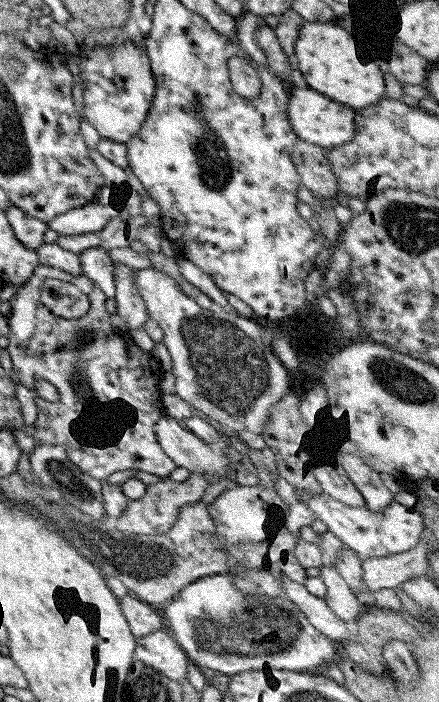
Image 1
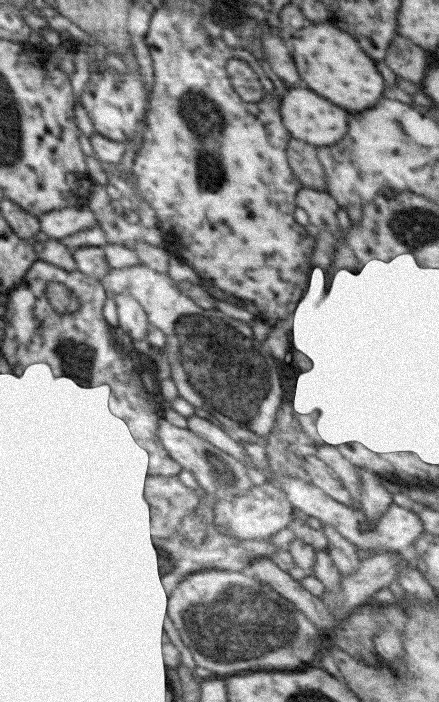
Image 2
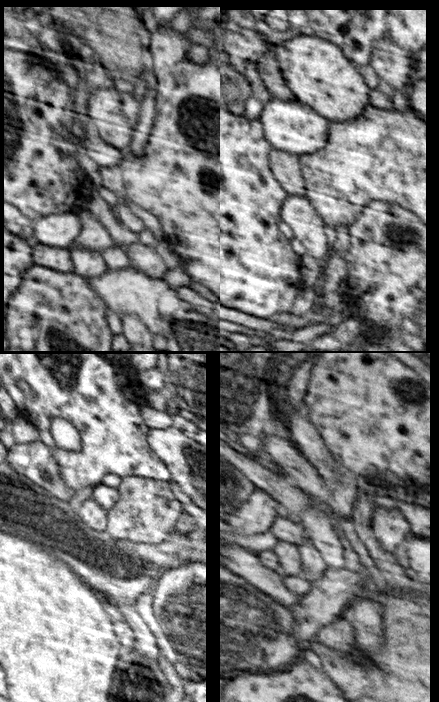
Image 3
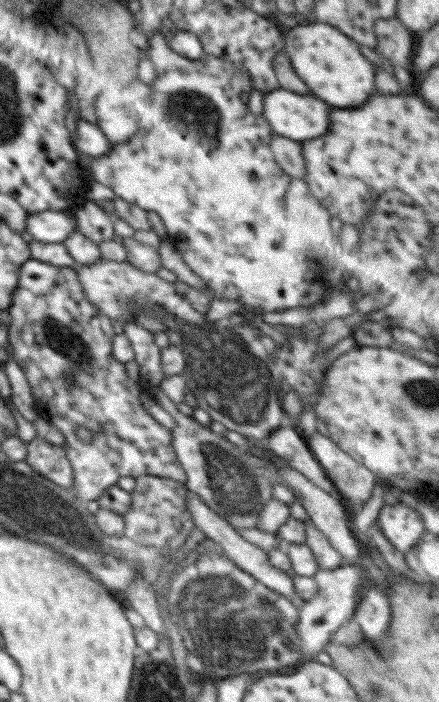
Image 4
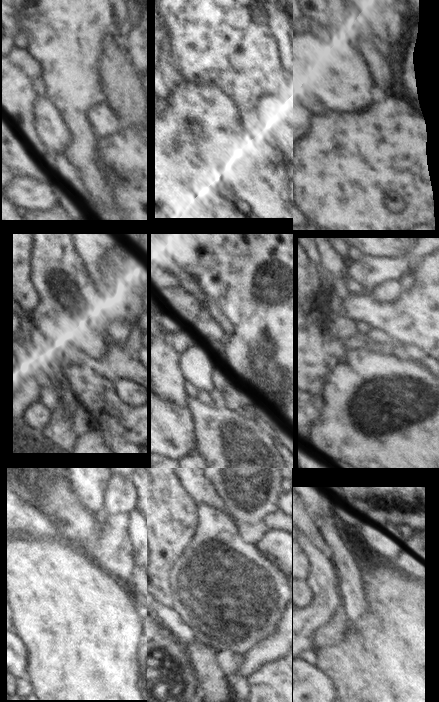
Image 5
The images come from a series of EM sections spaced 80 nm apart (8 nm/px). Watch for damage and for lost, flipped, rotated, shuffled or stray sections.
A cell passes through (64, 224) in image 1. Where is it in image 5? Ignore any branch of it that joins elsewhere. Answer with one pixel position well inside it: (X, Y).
(25, 193)

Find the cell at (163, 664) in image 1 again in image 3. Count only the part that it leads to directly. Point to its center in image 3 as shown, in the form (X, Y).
(145, 641)

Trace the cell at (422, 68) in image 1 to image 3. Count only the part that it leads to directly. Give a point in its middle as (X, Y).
(392, 64)

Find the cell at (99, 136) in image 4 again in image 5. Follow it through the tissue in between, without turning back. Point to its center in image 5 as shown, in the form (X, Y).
(53, 132)

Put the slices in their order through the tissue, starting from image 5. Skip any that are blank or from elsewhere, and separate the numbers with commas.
5, 4, 3, 2, 1

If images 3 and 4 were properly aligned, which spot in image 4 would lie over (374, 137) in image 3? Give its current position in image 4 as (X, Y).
(381, 124)

